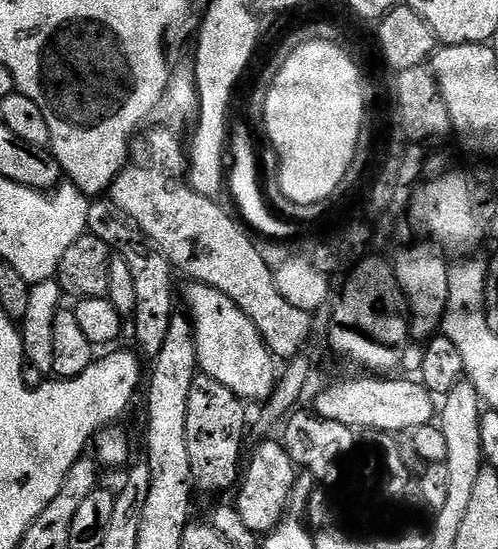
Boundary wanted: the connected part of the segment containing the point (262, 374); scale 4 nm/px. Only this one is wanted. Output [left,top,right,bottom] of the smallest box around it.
[186,282,278,402]

